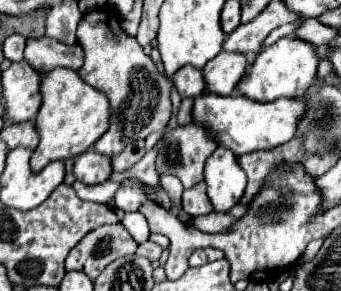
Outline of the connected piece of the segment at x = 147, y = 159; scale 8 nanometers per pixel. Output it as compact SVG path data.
M156 148L146 152L142 159L130 170L125 172L113 172L109 179L114 182L122 182L125 178L136 178L148 185L158 185L159 175L156 171L156 158L159 154Z

